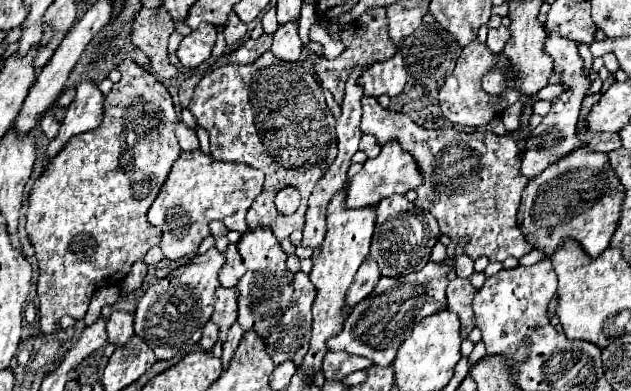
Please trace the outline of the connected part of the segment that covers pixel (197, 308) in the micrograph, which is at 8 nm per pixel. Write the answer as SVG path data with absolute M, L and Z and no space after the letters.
M210 248L206 254L194 258L194 262L182 266L182 272L176 276L166 276L160 282L152 284L146 294L140 298L134 312L134 330L136 334L154 350L158 360L170 360L192 350L190 346L198 344L202 326L210 320L212 308L216 302L218 270L224 264L224 256Z

